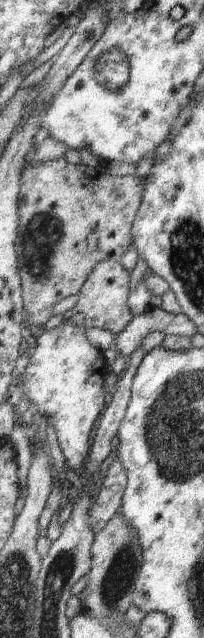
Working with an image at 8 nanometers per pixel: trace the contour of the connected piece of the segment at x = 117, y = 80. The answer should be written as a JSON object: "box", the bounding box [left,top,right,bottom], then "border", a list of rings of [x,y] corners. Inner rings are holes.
{"box":[97,49,129,91],"border":[[[114,49],[101,58],[97,71],[103,85],[106,85],[109,89],[121,91],[121,88],[129,82],[128,56],[120,49]]]}

